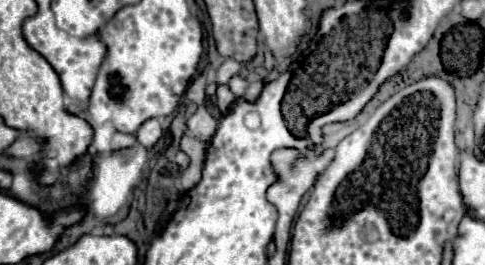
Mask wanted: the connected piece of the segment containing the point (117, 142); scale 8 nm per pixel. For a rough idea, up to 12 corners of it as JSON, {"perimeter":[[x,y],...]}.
{"perimeter":[[115,133],[111,149],[121,151],[137,145],[135,135]]}

